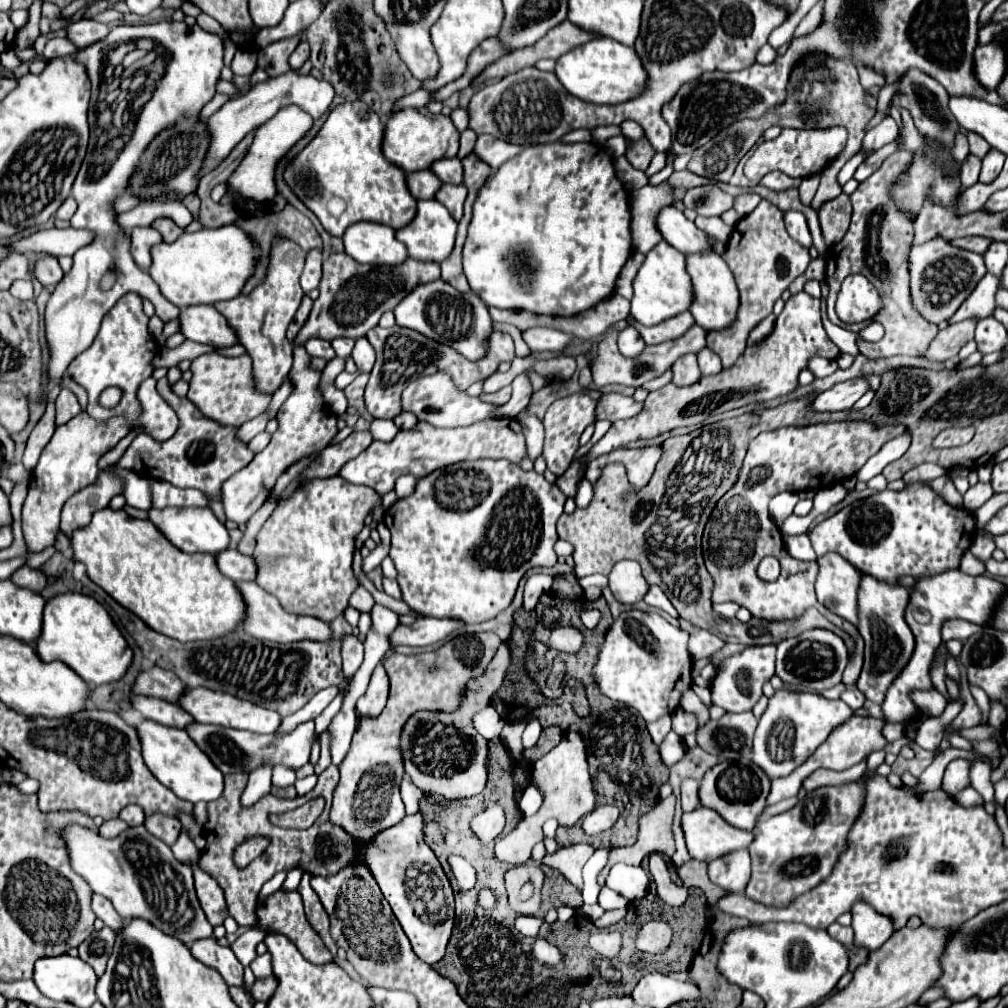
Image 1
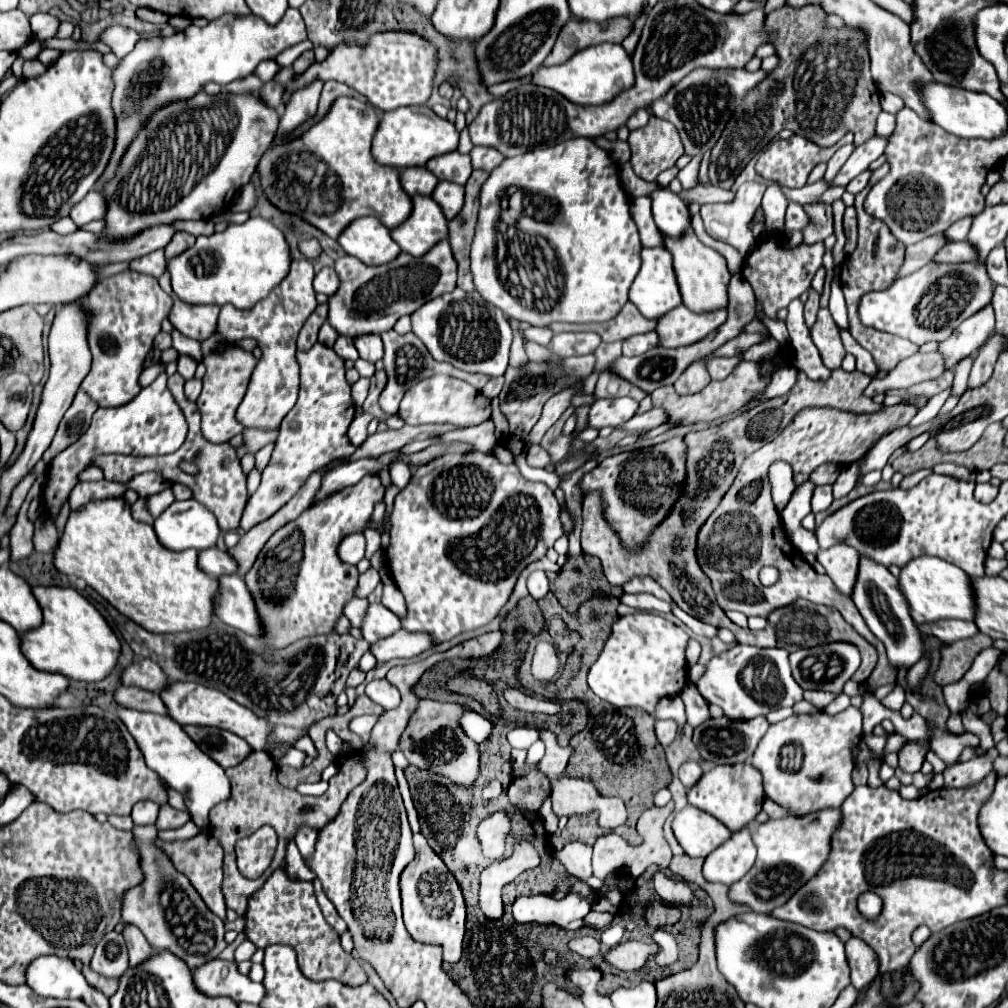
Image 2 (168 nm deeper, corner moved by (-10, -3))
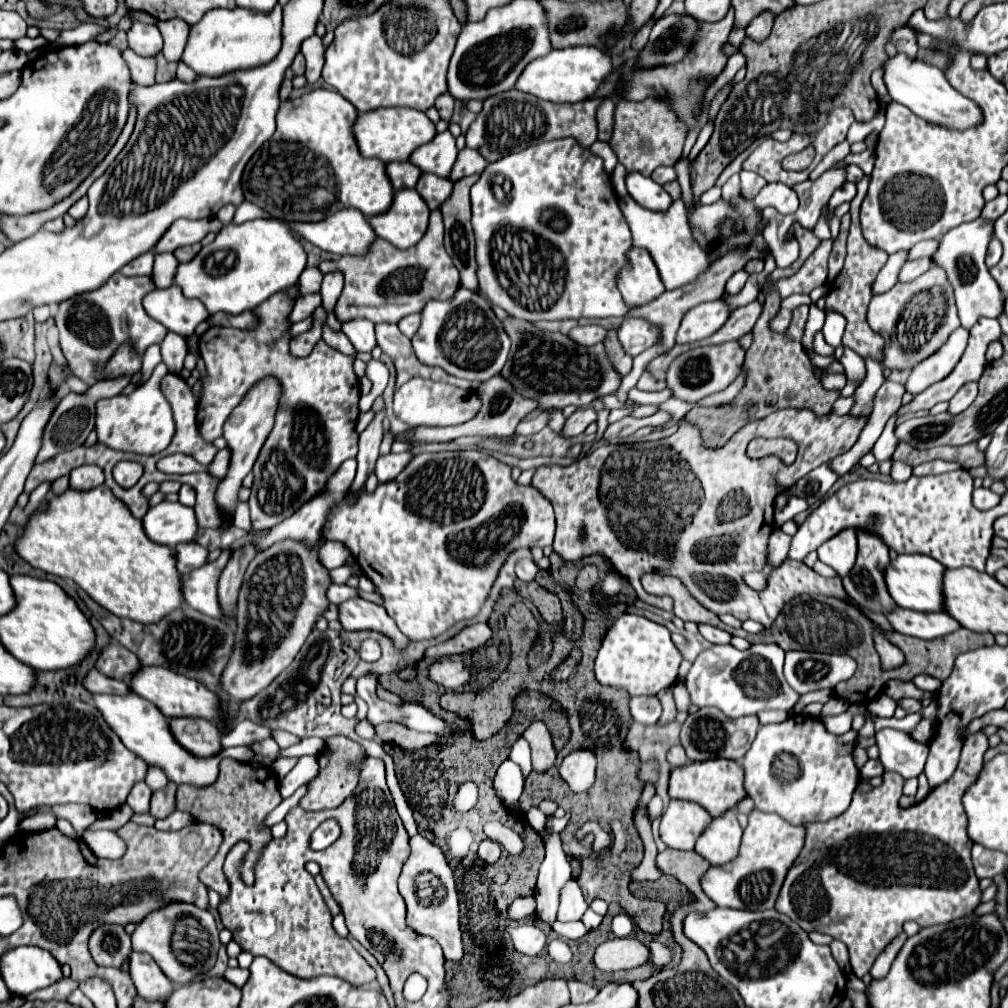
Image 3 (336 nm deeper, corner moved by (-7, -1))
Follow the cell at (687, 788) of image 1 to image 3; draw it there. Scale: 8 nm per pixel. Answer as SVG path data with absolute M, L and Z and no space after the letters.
M677 744L677 746L669 748L669 752L667 752L667 762L673 764L673 766L683 766L683 764L689 764L689 758L685 756L685 750Z

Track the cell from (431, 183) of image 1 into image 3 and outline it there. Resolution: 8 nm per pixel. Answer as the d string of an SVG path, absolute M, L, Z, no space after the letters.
M393 162L385 166L387 176L393 184L393 190L401 190L401 188L415 188L421 170L417 166L413 166L411 162Z

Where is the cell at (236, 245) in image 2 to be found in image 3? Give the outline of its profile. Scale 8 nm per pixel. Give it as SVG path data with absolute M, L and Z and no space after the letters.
M253 220L245 224L227 224L213 244L203 246L191 262L179 264L175 284L183 288L187 298L201 300L209 314L241 314L257 308L269 296L297 284L305 264L307 254L303 246L283 222Z

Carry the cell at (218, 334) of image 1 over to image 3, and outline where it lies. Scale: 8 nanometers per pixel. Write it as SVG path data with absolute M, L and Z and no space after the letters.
M177 284L169 288L155 288L143 300L145 312L161 322L167 330L177 332L179 336L191 336L197 324L209 318L209 312L199 300L185 298Z

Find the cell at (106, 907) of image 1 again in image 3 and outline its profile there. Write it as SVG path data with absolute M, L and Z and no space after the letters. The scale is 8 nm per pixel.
M131 952L129 974L137 988L137 994L149 1002L167 1002L175 988L155 964L155 960L149 958L149 954Z

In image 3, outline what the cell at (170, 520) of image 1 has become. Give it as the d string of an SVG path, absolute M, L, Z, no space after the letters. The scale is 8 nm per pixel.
M161 502L151 506L149 512L141 518L147 536L165 546L175 546L179 542L191 542L197 532L197 520L193 508L187 508L179 502Z

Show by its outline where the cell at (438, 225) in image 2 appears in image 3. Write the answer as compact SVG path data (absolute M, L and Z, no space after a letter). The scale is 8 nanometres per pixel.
M397 190L391 208L369 218L369 224L375 236L405 250L423 238L429 224L429 208L415 190Z

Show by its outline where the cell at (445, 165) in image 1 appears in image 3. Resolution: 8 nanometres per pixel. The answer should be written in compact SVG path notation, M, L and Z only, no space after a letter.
M445 130L437 134L429 144L415 148L409 162L421 168L421 172L431 172L441 178L449 178L455 158L457 158L455 138L451 136L449 130Z

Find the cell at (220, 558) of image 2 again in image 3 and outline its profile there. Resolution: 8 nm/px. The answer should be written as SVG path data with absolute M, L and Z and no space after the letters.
M197 542L177 544L175 558L177 558L177 570L181 574L189 574L193 568L199 568L207 562L207 550L203 546L199 546Z

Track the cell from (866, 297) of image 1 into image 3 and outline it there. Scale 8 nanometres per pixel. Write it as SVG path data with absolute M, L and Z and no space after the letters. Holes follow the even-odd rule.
M931 268L913 282L895 284L889 292L873 296L867 310L867 322L873 332L885 338L885 358L881 362L883 368L905 370L917 366L921 360L937 352L937 348L945 344L949 334L959 328L953 288L947 282L945 272L941 272L941 268ZM945 330L947 334L937 334Z

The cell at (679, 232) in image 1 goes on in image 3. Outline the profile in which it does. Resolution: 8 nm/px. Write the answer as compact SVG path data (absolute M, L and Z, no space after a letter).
M627 172L625 186L629 196L649 210L667 210L671 204L671 196L663 190L663 186L639 172Z

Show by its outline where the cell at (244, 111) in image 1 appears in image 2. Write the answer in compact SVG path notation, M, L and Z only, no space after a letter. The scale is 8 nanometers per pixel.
M406 32L374 34L366 46L340 44L328 54L328 58L322 64L314 62L304 74L294 74L294 78L284 88L284 102L292 96L292 92L312 84L314 80L328 82L334 78L356 88L360 94L368 98L372 106L384 112L396 110L400 106L416 106L424 104L430 96L434 68L434 48L426 40Z

